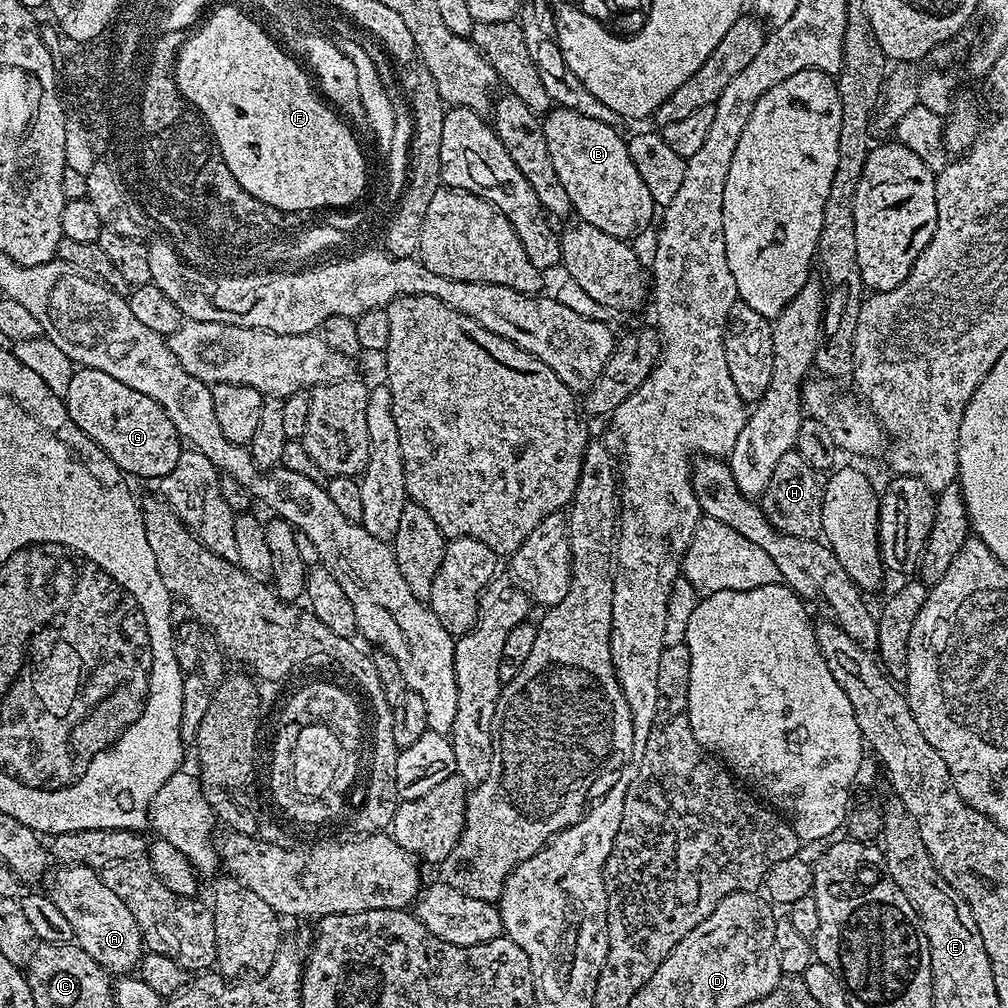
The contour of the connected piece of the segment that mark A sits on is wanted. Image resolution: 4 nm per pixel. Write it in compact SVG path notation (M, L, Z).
M70 864L57 867L55 870L57 872L52 876L52 885L46 888L46 895L54 902L54 906L58 906L58 910L62 910L62 914L66 914L75 943L79 944L82 950L86 950L86 954L90 954L94 962L103 966L105 972L131 973L139 965L146 949L138 922L134 922L134 914L130 914L130 906L126 906L126 902L122 902L122 898L118 898L114 890L106 887L106 882L102 882L99 871L95 868L88 868L84 864Z

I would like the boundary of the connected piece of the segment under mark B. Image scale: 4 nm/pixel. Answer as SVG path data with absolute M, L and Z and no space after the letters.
M553 107L543 121L554 174L570 194L573 213L583 223L598 226L598 230L619 240L631 241L632 236L646 231L658 209L634 162L630 162L625 137L620 137L613 125L565 108Z

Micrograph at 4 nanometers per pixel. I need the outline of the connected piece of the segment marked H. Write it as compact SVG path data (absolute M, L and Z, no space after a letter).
M790 451L782 454L778 466L774 466L774 475L770 477L768 491L762 497L764 515L768 521L784 536L820 540L822 526L822 498L828 481L825 473L819 472L802 454Z

